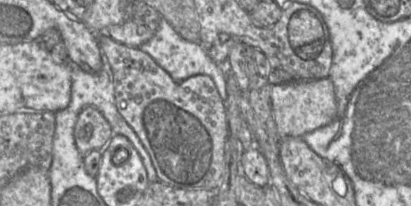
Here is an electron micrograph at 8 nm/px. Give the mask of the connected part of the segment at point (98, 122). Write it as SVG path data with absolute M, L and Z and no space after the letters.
M86 106L78 114L73 136L83 157L92 150L102 151L113 134L110 124L95 107Z

